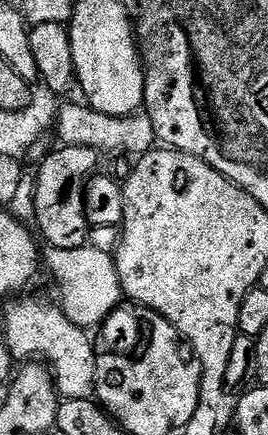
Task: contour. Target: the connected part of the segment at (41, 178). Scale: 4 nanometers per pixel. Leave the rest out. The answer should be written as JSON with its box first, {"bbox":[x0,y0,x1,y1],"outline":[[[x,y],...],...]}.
{"bbox":[32,147,98,250],"outline":[[[57,147],[57,152],[52,152],[40,164],[36,172],[36,189],[32,192],[32,212],[36,215],[36,224],[44,235],[45,245],[58,250],[74,250],[85,247],[90,236],[88,216],[84,213],[84,189],[88,186],[90,177],[97,171],[96,159],[98,154],[92,149]]]}

